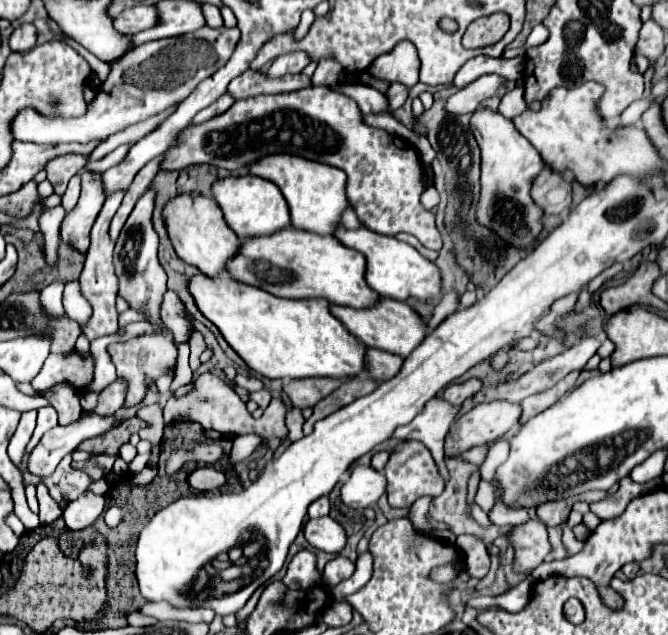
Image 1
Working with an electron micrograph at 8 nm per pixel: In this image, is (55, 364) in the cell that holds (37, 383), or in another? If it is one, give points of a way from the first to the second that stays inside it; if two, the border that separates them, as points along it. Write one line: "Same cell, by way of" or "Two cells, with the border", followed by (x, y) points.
Same cell, by way of (46, 374)

